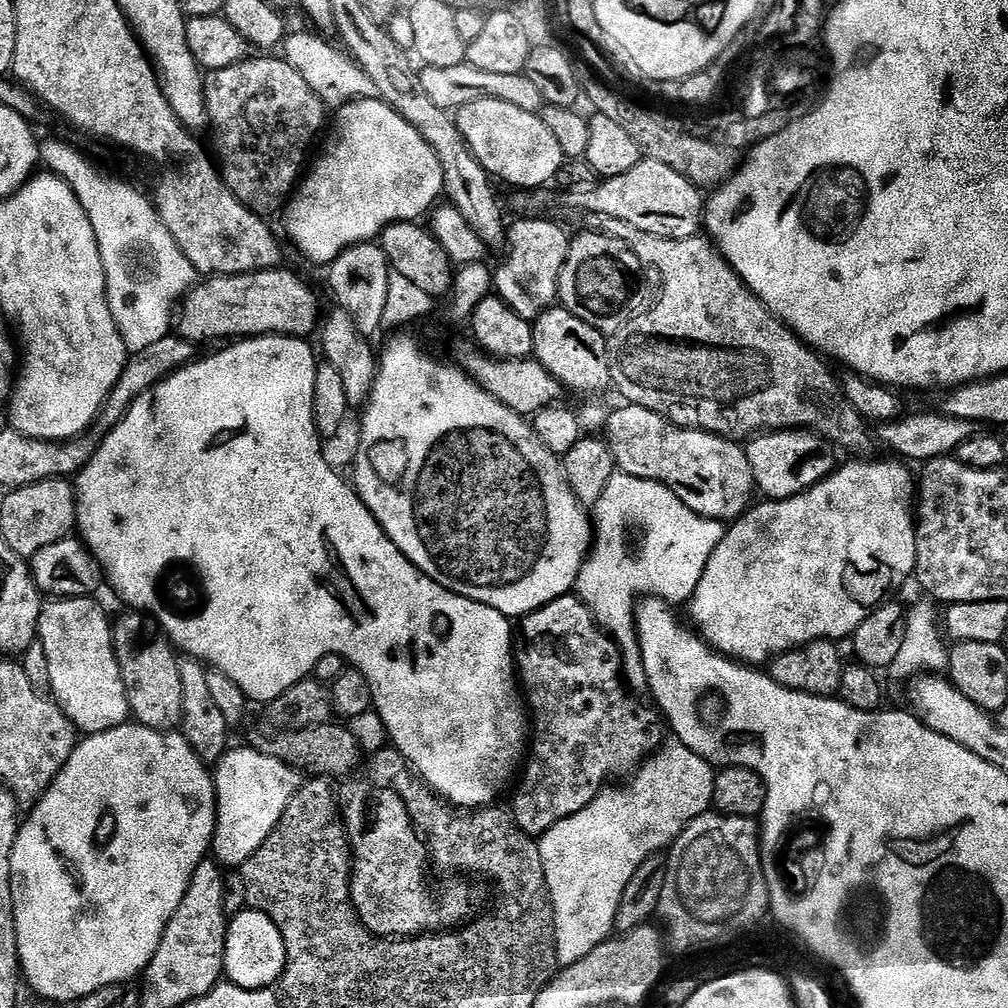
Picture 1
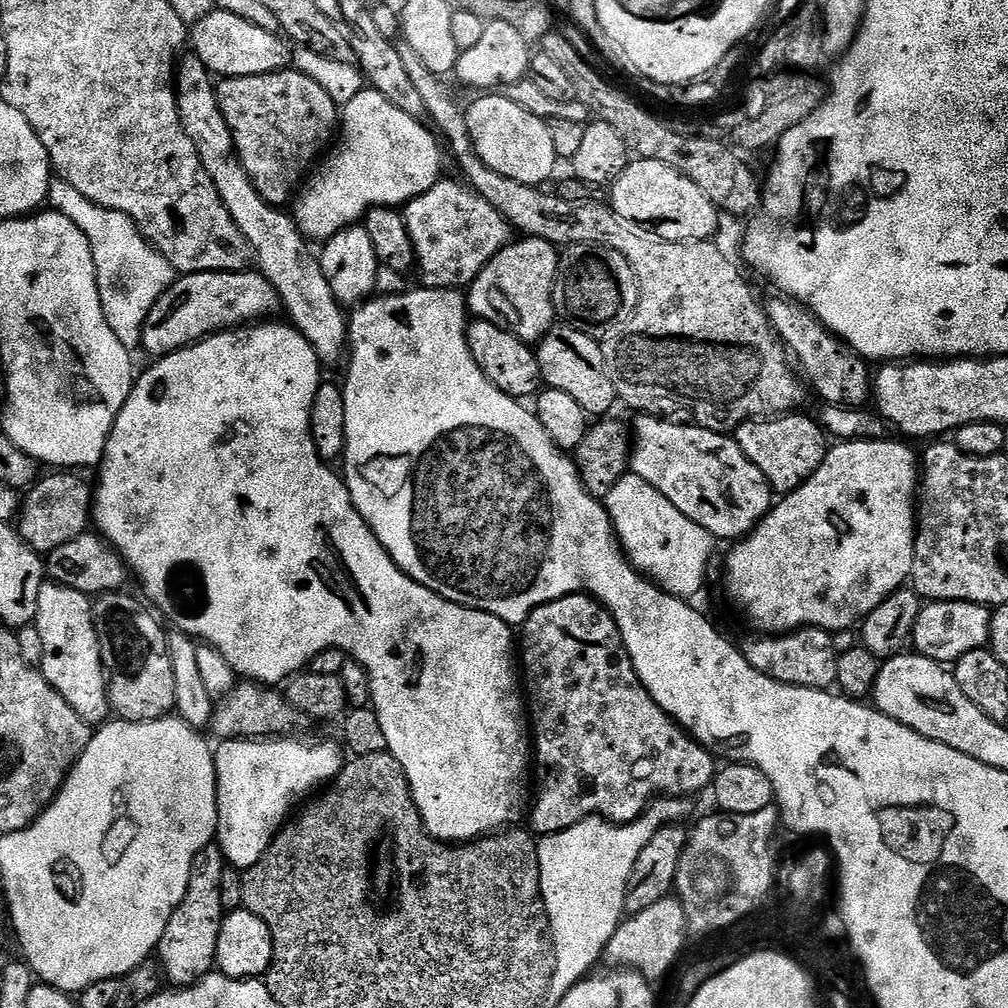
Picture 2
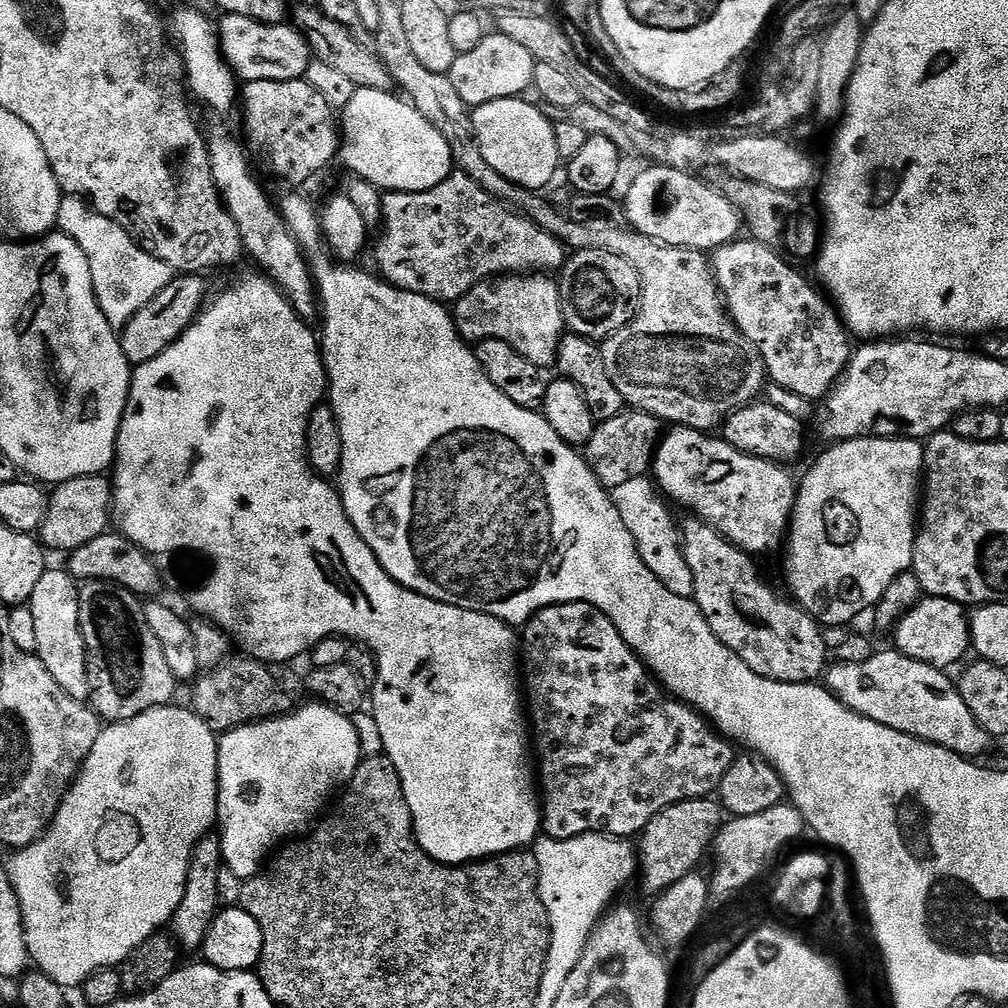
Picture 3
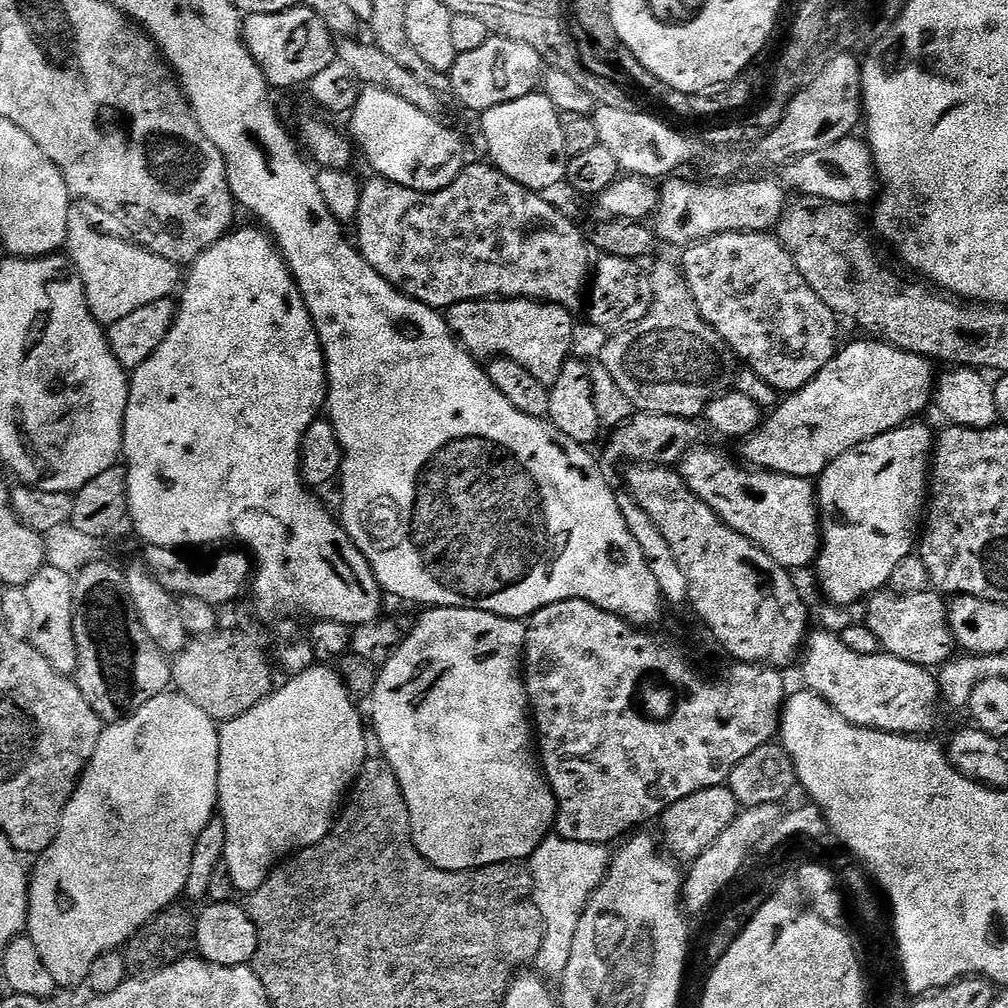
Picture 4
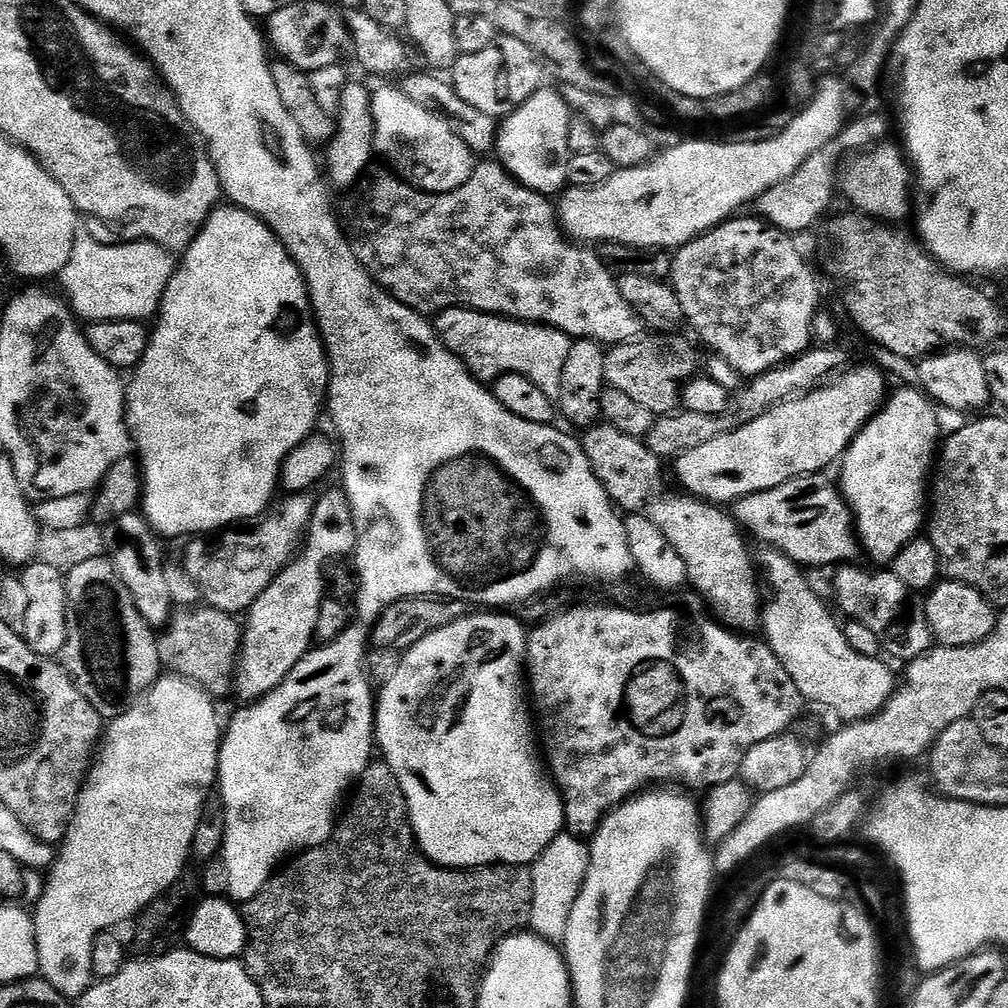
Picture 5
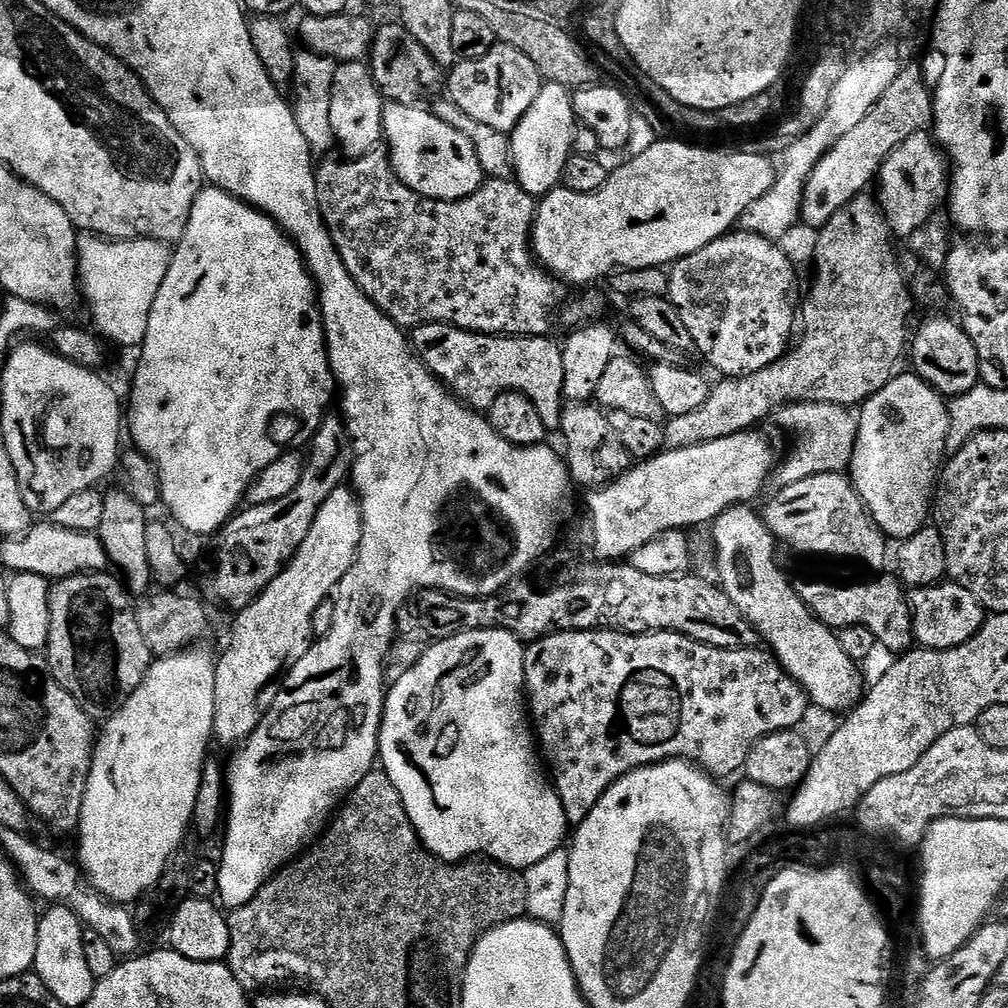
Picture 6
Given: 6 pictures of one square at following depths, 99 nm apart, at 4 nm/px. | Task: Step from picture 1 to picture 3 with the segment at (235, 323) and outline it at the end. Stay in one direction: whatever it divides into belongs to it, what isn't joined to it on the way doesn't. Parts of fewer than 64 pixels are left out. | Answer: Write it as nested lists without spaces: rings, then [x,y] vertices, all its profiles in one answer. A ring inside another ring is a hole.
[[[200,274],[177,275],[170,286],[158,294],[158,298],[146,302],[146,306],[123,325],[119,333],[120,345],[129,364],[139,366],[158,358],[158,354],[166,351],[196,321],[210,296],[208,284],[204,280],[207,279]]]

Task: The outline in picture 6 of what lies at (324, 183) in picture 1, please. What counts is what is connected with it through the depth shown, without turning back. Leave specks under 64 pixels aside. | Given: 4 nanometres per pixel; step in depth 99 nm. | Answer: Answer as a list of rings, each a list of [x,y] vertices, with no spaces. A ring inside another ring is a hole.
[[[412,102],[384,105],[386,148],[400,181],[418,194],[435,200],[461,200],[474,194],[486,179],[475,142],[435,111],[416,107],[420,106]]]

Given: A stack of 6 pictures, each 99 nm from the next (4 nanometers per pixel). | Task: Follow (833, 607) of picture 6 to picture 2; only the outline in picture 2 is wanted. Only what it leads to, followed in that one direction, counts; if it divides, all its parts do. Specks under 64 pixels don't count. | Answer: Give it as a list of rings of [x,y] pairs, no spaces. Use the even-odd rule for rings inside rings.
[[[933,600],[925,603],[918,614],[918,622],[912,631],[911,647],[919,655],[945,666],[955,665],[970,650],[988,648],[992,638],[993,609],[974,602],[950,602]]]

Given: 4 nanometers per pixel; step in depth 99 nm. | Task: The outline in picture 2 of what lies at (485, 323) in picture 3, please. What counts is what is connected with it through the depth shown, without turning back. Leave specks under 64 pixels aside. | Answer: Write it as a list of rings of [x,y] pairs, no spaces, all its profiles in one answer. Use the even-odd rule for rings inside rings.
[[[537,236],[513,239],[467,289],[469,313],[477,320],[494,322],[527,344],[535,345],[557,323],[558,305],[554,293],[561,267],[562,256],[557,245]]]

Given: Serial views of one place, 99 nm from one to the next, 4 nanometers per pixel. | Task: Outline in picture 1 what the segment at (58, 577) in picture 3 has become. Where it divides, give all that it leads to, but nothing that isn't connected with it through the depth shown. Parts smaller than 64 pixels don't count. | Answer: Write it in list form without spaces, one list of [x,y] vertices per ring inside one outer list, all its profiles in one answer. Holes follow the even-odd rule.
[[[91,596],[74,598],[73,600],[53,599],[40,609],[40,630],[38,643],[46,650],[46,659],[50,665],[51,699],[63,710],[66,718],[75,726],[77,733],[84,736],[102,734],[106,730],[114,730],[118,726],[129,723],[130,713],[126,686],[122,682],[122,670],[118,670],[118,658],[112,645],[113,621],[108,620],[99,599]]]

